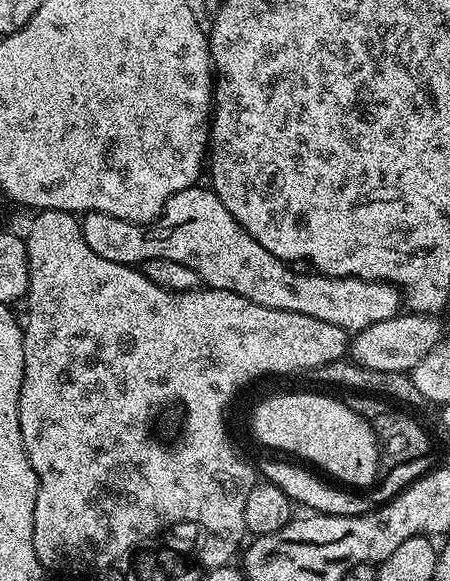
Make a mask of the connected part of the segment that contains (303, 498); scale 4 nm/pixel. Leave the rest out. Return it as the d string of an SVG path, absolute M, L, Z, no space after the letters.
M284 457L272 458L276 459L268 459L264 464L259 464L259 474L267 482L278 485L278 489L282 489L282 493L286 493L286 497L290 497L293 504L300 506L301 503L302 506L308 507L304 509L317 515L365 515L367 511L375 511L376 508L383 507L385 503L392 500L401 491L405 491L417 479L424 478L430 470L427 458L406 461L402 465L387 468L373 486L355 491L345 489L340 485L333 485L327 478L321 477L315 470L309 469L299 462L289 461Z

